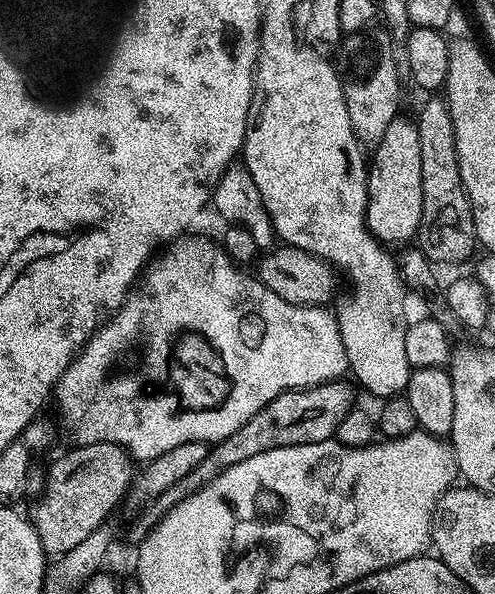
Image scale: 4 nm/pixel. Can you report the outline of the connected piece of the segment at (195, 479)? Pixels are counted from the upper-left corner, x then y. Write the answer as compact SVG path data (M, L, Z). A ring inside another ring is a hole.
M349 380L326 381L323 385L314 385L310 389L290 389L287 393L281 393L272 403L268 403L244 427L236 427L228 439L217 442L209 450L203 462L188 475L185 475L178 483L164 491L158 497L153 498L145 507L146 510L138 517L138 522L130 529L130 537L134 543L141 543L155 527L160 518L165 515L176 503L188 495L195 493L202 485L207 485L217 473L221 473L227 465L242 463L244 459L252 459L252 455L260 455L264 451L272 451L280 447L292 447L293 445L307 445L308 443L320 443L329 441L335 436L340 423L345 417L355 412L354 389L355 386Z

